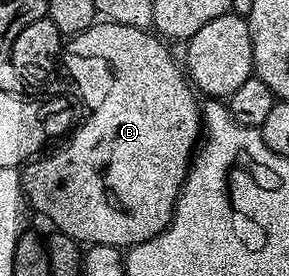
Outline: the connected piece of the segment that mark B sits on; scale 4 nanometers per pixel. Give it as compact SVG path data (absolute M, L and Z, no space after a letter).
M97 21L92 24L90 29L86 29L80 35L71 36L67 40L66 50L62 55L62 63L68 66L68 71L76 75L76 87L80 90L80 95L88 99L92 107L92 116L84 124L77 126L71 132L68 144L61 151L56 151L53 155L48 155L45 159L36 157L23 168L22 178L24 193L27 202L36 211L48 215L48 219L53 223L55 230L62 235L69 235L75 239L77 244L91 245L110 245L127 249L152 239L156 235L162 234L169 223L172 222L172 214L176 212L176 198L180 195L180 187L184 184L184 176L192 165L194 158L194 148L197 146L196 138L202 135L202 107L198 100L197 92L194 90L191 82L186 78L181 64L172 60L172 55L168 52L169 44L161 36L153 33L151 30L142 27L131 27L125 23L114 23L111 21Z

